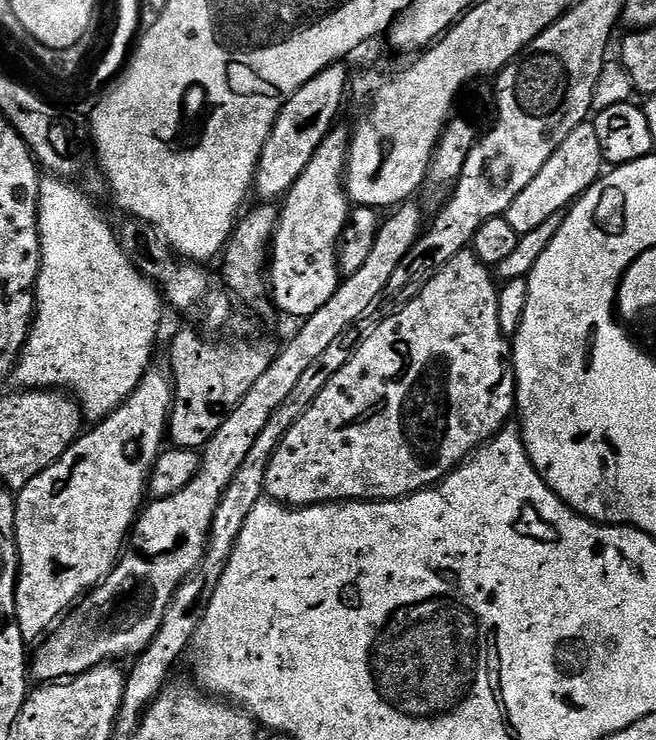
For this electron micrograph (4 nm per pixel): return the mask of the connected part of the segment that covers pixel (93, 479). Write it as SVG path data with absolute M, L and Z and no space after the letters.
M149 367L141 378L140 384L126 397L123 404L119 404L107 418L99 421L95 426L89 427L92 428L89 432L87 429L83 434L77 436L74 443L66 450L66 454L62 454L62 458L58 458L58 462L54 462L54 466L42 470L42 474L35 476L16 496L16 549L20 552L20 570L16 578L16 617L25 641L39 641L77 601L89 595L97 584L103 582L116 566L118 553L125 547L136 523L136 518L145 507L144 496L146 497L148 492L148 475L152 473L154 462L160 457L166 444L168 413L172 410L174 389L169 373L163 367L161 368Z

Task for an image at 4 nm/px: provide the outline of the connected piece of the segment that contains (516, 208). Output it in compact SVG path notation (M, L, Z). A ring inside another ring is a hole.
M591 122L579 124L577 128L570 130L562 146L554 150L546 166L542 166L542 170L534 174L534 182L530 182L530 186L526 186L526 190L522 190L522 194L518 194L514 202L510 202L510 206L504 211L504 219L510 222L510 226L514 226L517 234L534 230L534 226L542 226L542 222L546 222L550 214L564 212L573 201L583 196L588 187L600 179L604 167L598 130L594 130Z

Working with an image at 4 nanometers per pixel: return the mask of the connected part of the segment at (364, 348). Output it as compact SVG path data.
M465 250L454 254L454 258L446 262L446 266L437 268L430 282L426 282L426 290L422 290L418 298L411 300L408 305L392 316L387 316L381 324L372 329L364 337L358 350L354 350L350 362L346 362L346 366L342 366L342 370L338 370L338 374L330 378L326 390L322 390L322 394L314 398L310 410L306 410L306 414L302 414L302 418L298 418L298 422L290 426L286 438L282 438L266 470L264 491L267 499L289 506L330 504L353 500L401 500L404 496L421 492L424 488L440 483L444 477L450 475L465 460L469 459L481 444L486 444L493 436L497 436L511 421L508 419L511 416L513 419L516 408L516 370L512 366L509 337L504 336L502 326L498 326L499 297L498 284L489 265L483 264L476 257L475 251Z

